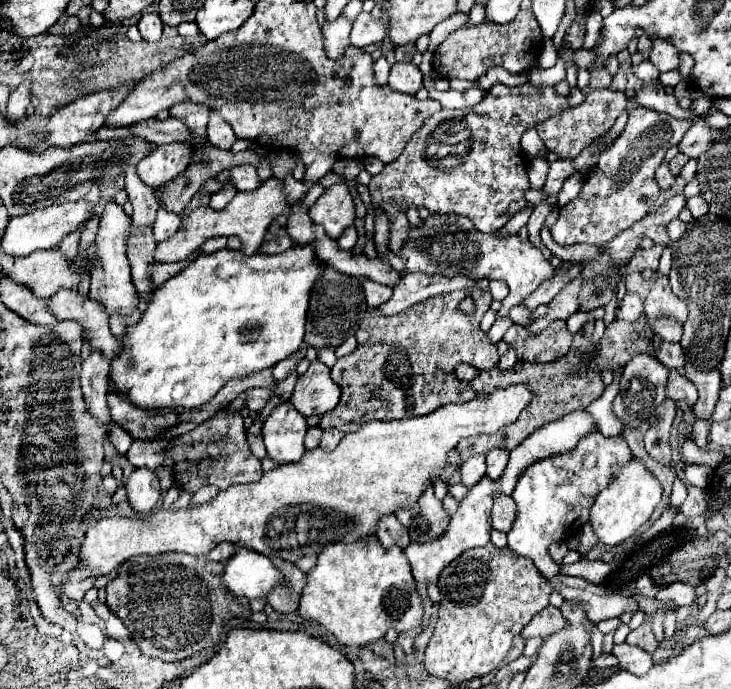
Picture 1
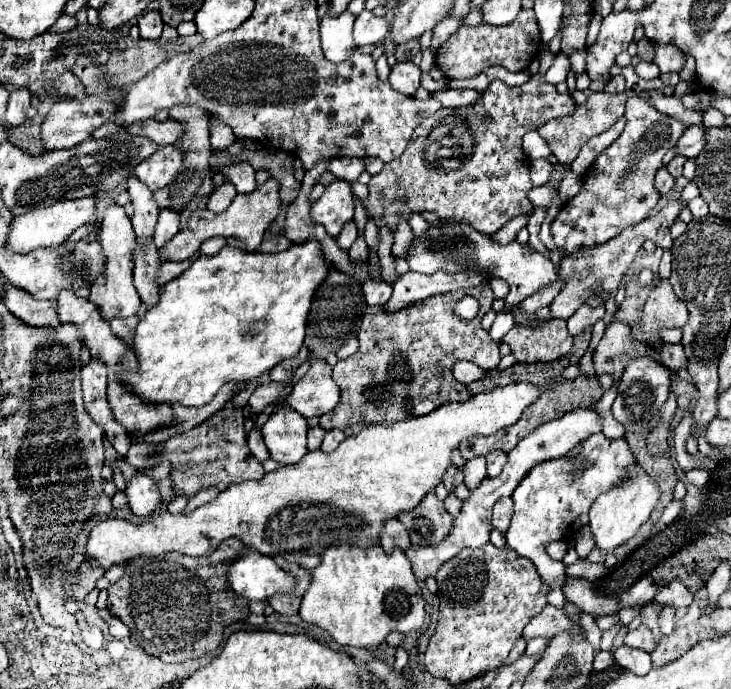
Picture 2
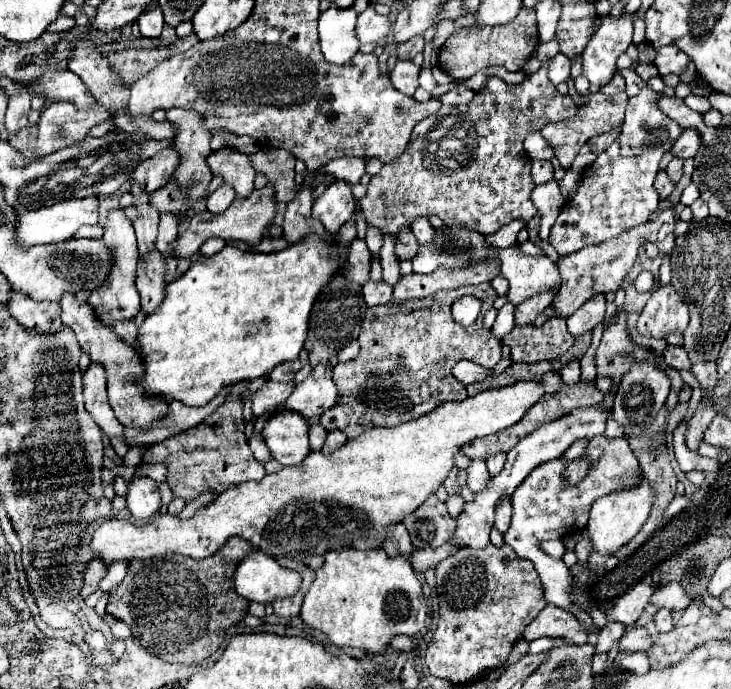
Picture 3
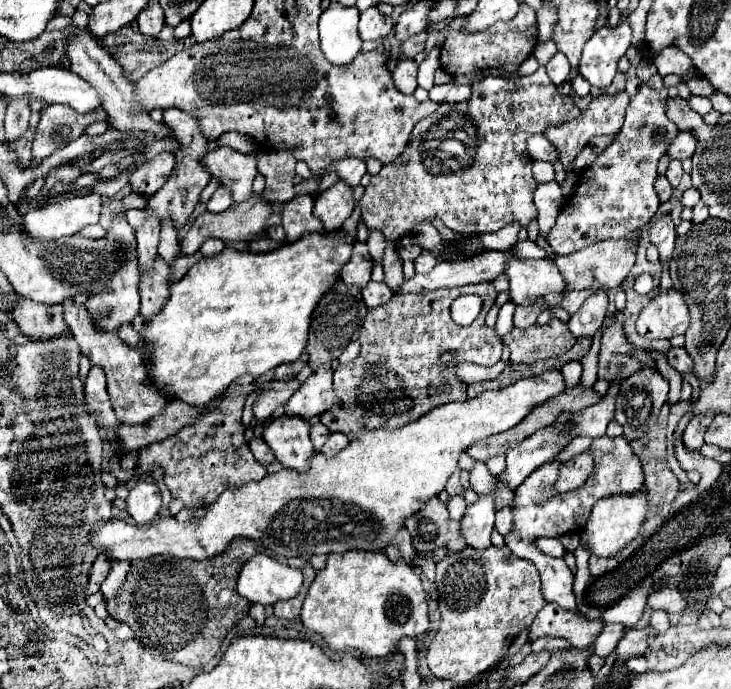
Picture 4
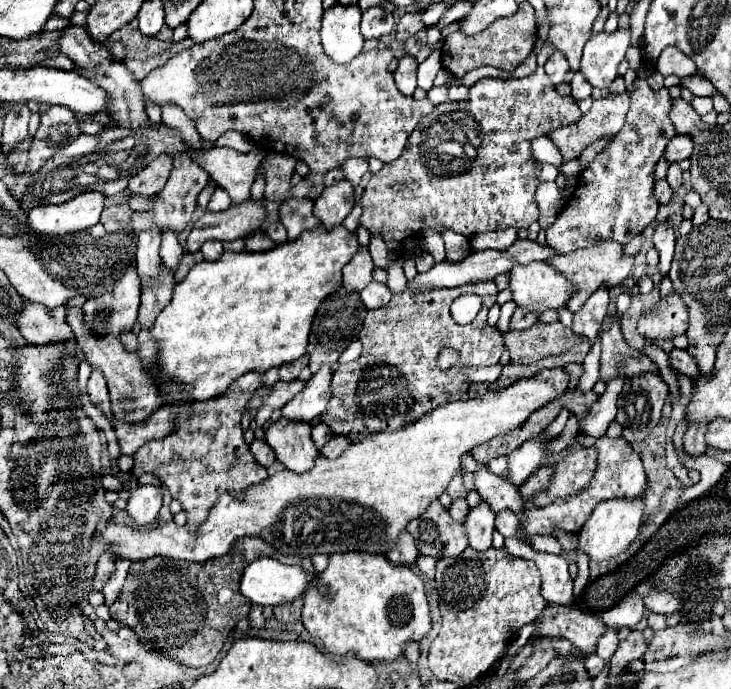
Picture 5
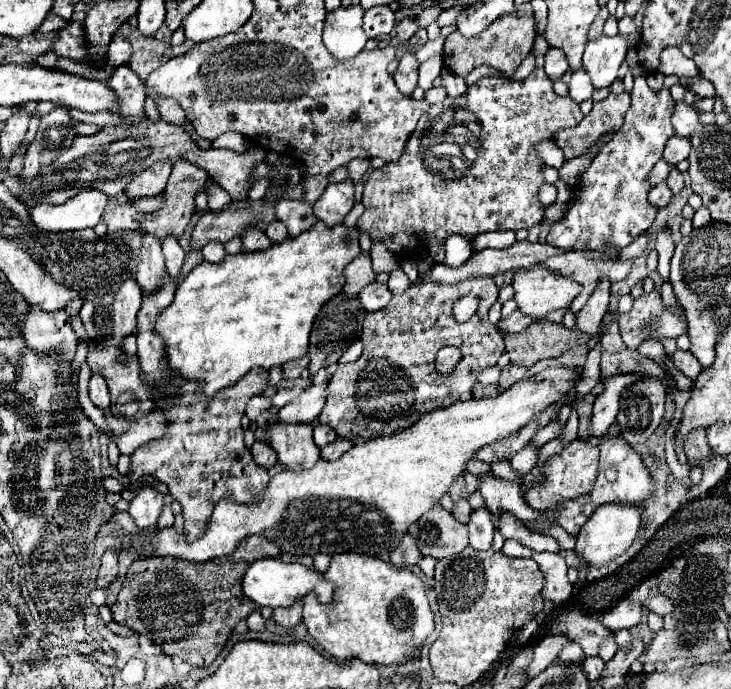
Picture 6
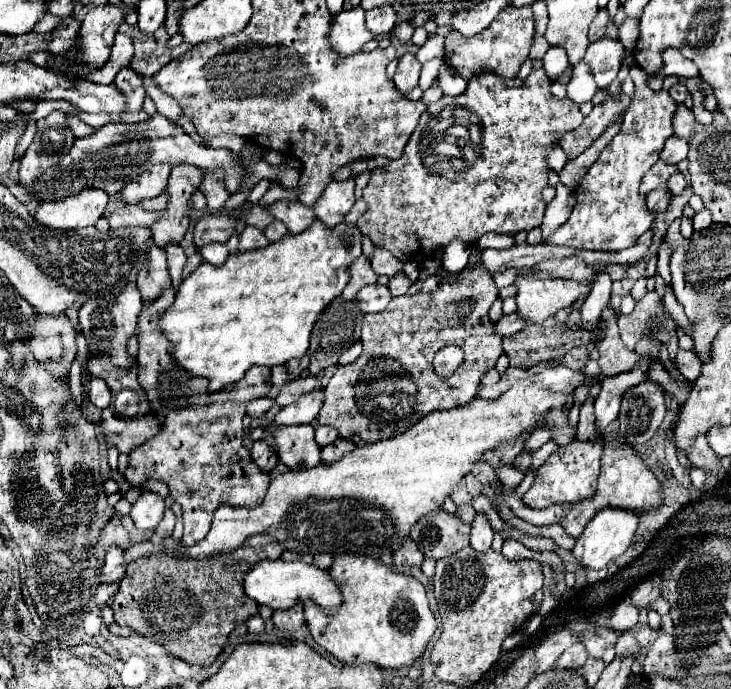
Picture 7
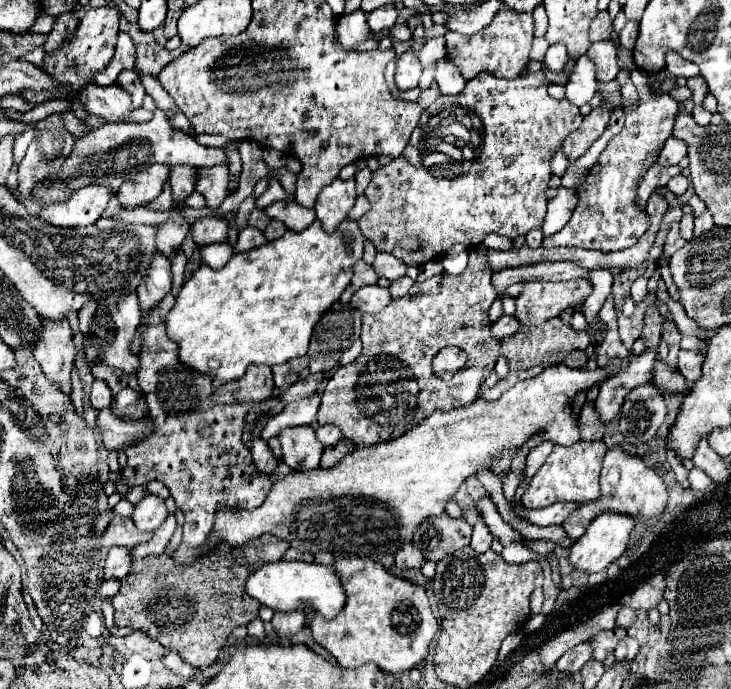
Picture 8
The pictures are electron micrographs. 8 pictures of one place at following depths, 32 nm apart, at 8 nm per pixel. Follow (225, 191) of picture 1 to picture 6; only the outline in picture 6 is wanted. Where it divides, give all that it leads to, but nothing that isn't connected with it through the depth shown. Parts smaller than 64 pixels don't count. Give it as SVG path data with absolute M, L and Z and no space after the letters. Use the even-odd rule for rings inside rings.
M208 178L208 210L212 212L220 212L220 210L226 210L232 202L232 198L228 196L228 192L224 192L224 188L220 188L212 178Z

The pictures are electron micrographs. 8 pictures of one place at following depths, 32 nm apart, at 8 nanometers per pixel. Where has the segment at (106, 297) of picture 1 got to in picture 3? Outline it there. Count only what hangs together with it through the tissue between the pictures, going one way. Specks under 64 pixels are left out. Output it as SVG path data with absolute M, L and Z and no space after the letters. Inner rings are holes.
M114 208L114 210L108 212L102 240L104 240L106 248L112 252L112 272L108 272L108 280L104 280L104 284L100 284L100 288L92 290L92 294L88 298L88 304L94 308L94 312L98 314L98 318L104 324L110 326L116 320L134 318L140 312L140 296L138 296L138 290L134 286L136 256L138 256L136 234L134 234L134 228L132 228L132 224L126 218L126 214L124 214L122 208Z

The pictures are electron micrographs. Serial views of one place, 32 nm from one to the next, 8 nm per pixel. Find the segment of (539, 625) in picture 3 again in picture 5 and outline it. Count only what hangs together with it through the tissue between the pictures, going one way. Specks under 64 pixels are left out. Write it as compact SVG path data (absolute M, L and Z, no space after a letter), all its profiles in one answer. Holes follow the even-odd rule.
M548 604L534 622L532 638L566 638L580 652L594 654L598 638L606 626L598 616L588 616L578 608L566 608L560 604Z

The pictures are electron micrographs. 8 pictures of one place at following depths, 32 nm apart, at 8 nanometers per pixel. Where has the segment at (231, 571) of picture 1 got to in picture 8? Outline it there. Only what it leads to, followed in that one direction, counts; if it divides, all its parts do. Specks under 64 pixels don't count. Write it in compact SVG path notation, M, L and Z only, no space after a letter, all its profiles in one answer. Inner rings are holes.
M268 562L254 570L246 580L246 594L256 598L260 604L288 612L296 608L312 608L320 612L324 618L334 618L342 606L344 606L344 590L340 586L340 580L334 572L334 566L320 566L320 564L308 564L308 562Z

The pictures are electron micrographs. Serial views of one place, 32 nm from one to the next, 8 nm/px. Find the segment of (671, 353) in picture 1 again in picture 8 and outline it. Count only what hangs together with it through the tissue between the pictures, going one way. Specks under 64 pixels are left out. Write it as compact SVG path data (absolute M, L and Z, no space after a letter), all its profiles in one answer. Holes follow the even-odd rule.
M680 350L678 352L678 372L688 382L696 382L700 378L700 374L702 374L700 368L702 368L700 352L688 352L688 350Z

